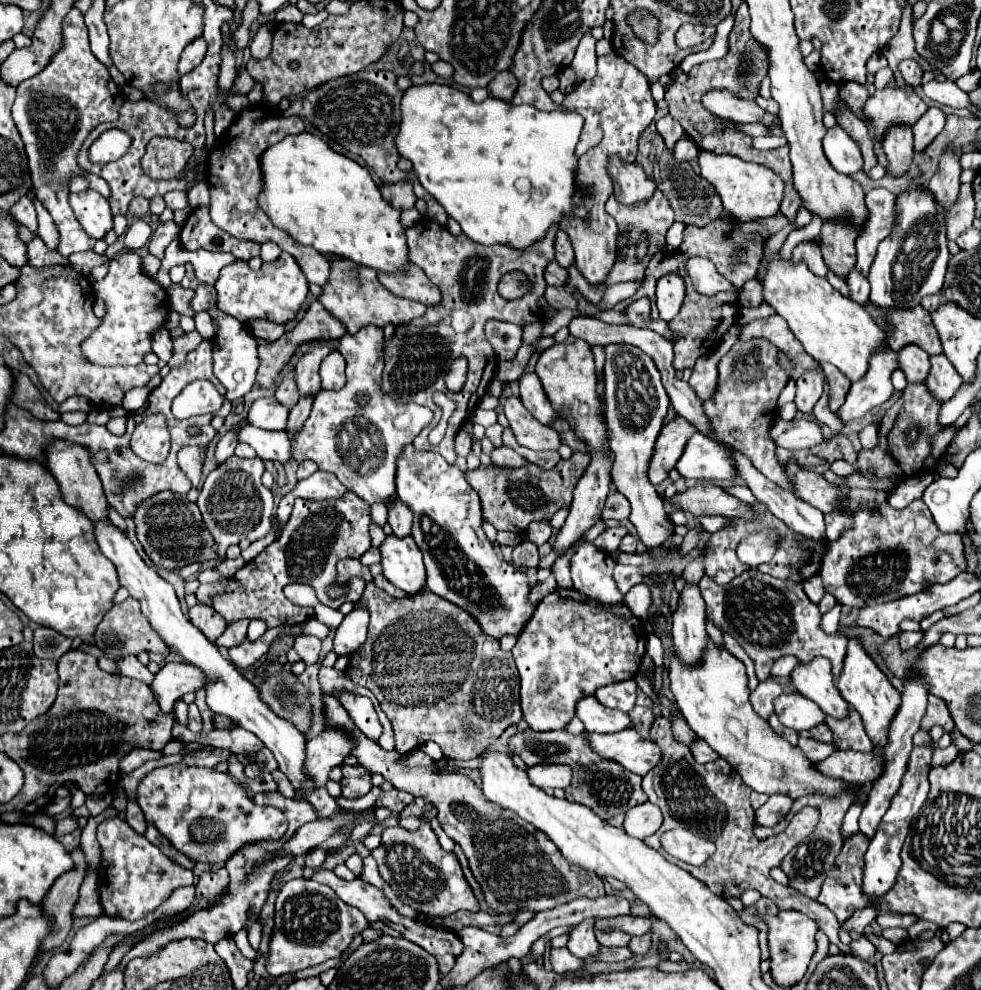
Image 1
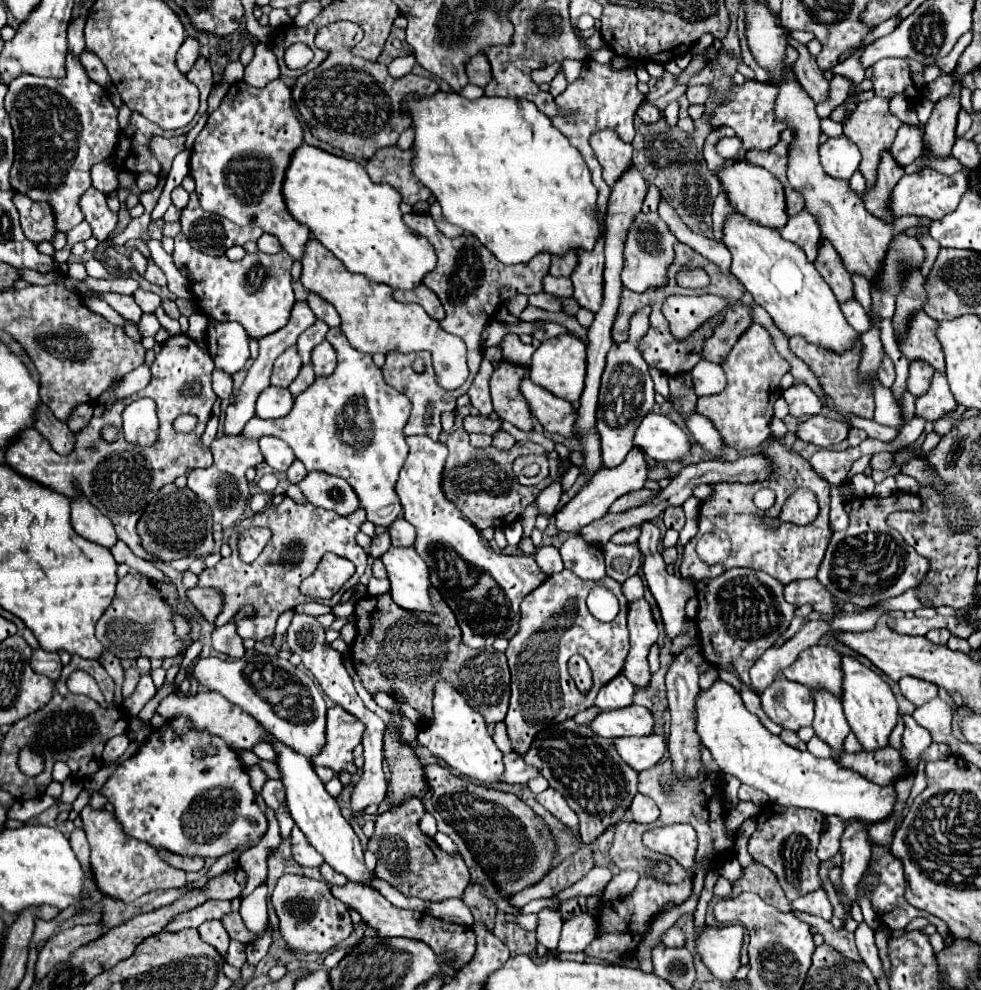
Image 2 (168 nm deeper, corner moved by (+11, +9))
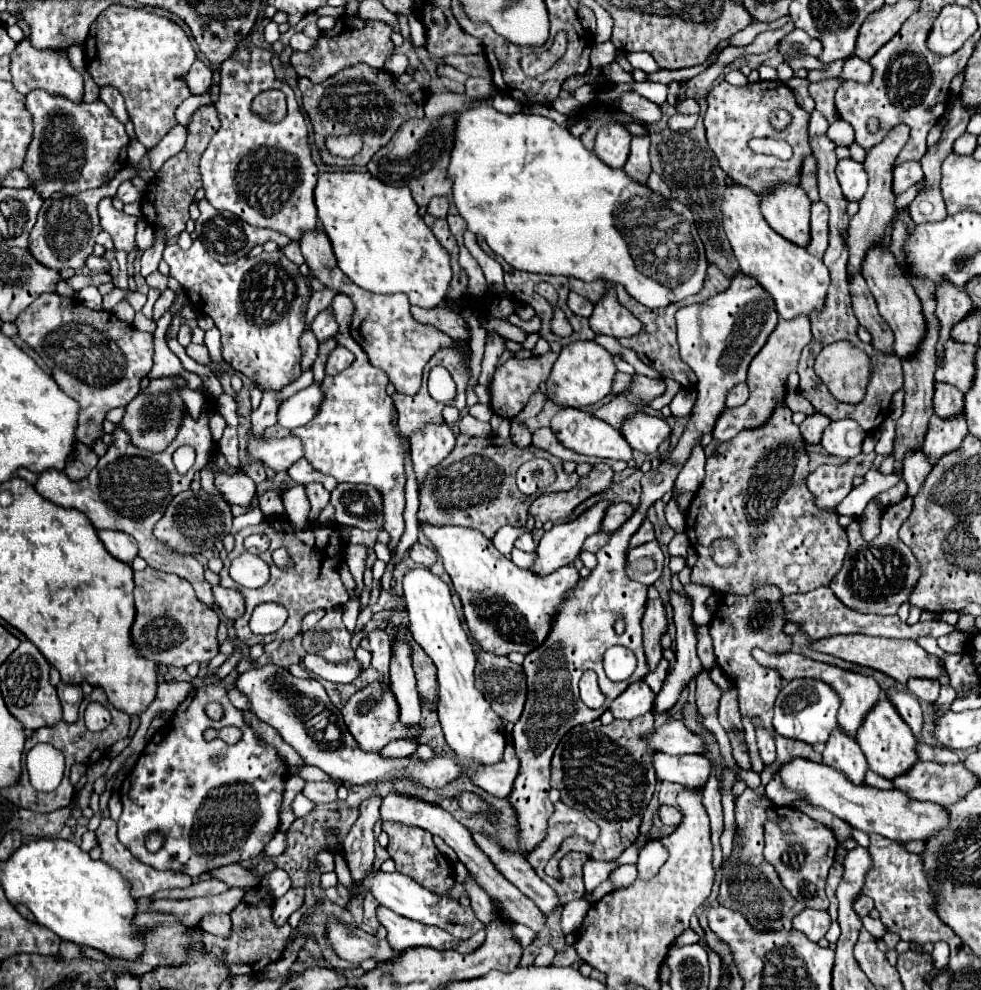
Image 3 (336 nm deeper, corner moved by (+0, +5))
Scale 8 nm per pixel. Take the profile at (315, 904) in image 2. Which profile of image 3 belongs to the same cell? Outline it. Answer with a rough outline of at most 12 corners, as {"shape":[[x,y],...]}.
{"shape":[[334,919],[328,941],[340,959],[398,961],[402,951]]}

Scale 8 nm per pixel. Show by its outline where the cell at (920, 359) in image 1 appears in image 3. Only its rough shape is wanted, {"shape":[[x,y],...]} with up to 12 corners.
{"shape":[[936,383],[934,413],[950,419],[964,413],[964,393]]}

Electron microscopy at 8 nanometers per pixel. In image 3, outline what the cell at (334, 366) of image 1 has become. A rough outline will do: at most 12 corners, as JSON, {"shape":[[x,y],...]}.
{"shape":[[340,345],[326,361],[326,375],[338,375],[354,361]]}

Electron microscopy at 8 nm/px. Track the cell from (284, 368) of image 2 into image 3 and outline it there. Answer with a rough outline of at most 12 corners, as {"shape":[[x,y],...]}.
{"shape":[[308,329],[300,337],[302,369],[316,359],[318,339]]}

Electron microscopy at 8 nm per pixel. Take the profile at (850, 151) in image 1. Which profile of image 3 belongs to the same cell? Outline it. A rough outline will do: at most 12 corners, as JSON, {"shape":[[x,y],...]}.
{"shape":[[844,159],[836,175],[846,201],[860,201],[868,175],[862,163]]}

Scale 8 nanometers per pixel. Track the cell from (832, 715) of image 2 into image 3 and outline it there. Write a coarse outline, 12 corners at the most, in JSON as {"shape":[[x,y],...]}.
{"shape":[[840,729],[824,751],[824,765],[864,785],[868,765],[860,745]]}

